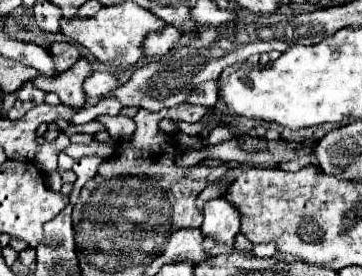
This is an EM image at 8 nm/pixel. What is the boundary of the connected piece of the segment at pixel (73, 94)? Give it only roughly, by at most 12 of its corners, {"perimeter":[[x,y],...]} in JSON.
{"perimeter":[[81,57],[71,69],[49,79],[35,77],[37,89],[53,91],[61,103],[81,107],[83,83],[93,73]]}

